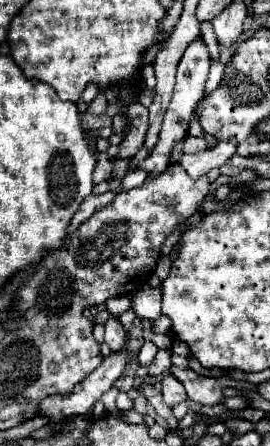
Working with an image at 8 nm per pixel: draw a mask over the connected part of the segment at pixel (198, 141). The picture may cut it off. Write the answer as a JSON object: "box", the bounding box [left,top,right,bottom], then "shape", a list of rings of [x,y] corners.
{"box":[183,137,207,153],"shape":[[[185,137],[183,141],[183,153],[199,153],[199,151],[205,151],[207,149],[207,141],[203,137]]]}

